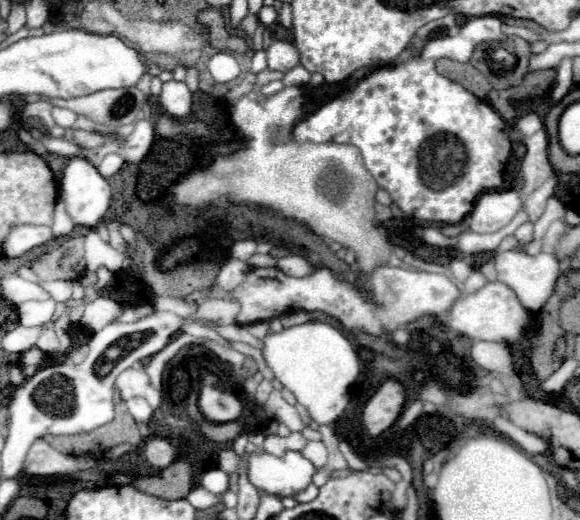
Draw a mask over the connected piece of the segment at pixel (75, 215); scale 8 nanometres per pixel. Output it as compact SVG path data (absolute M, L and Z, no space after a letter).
M71 158L63 172L61 196L73 224L93 228L111 204L111 186L85 158Z

